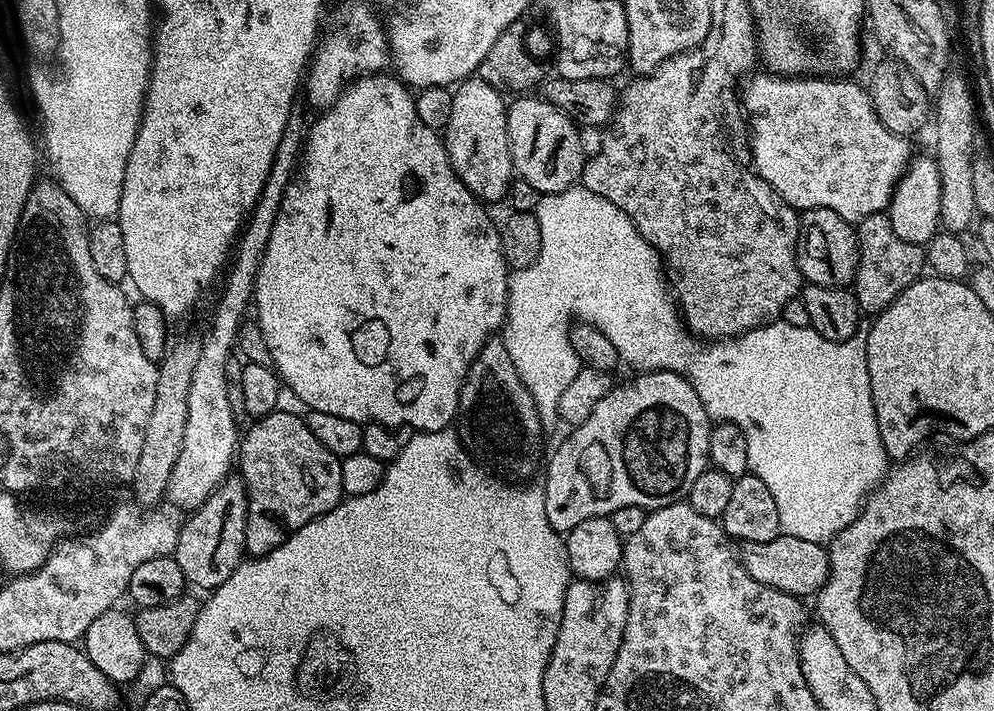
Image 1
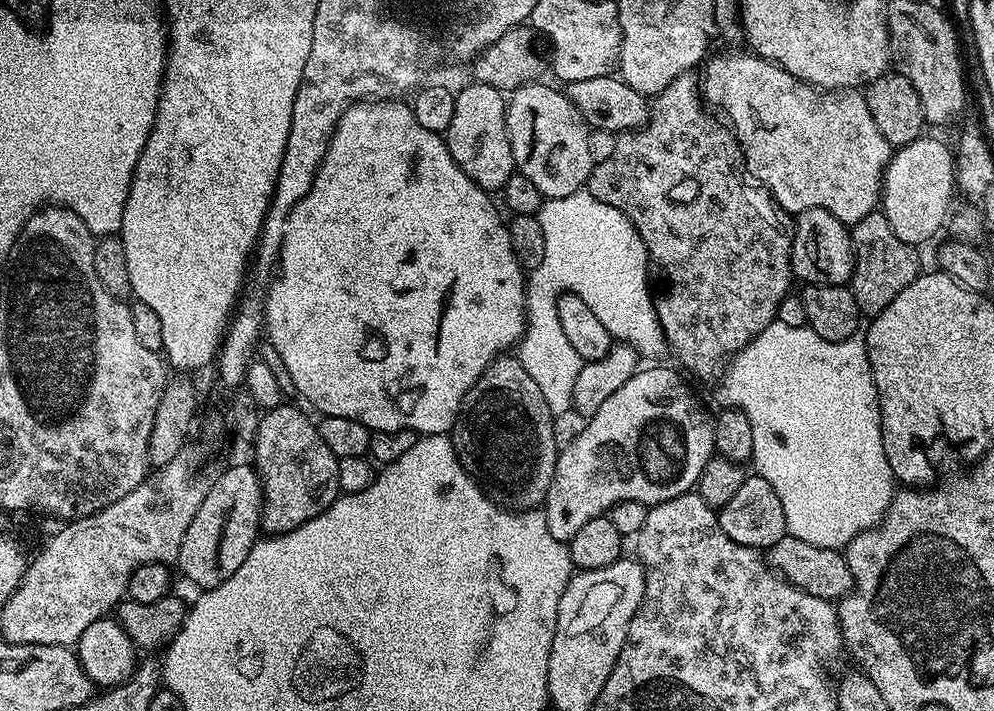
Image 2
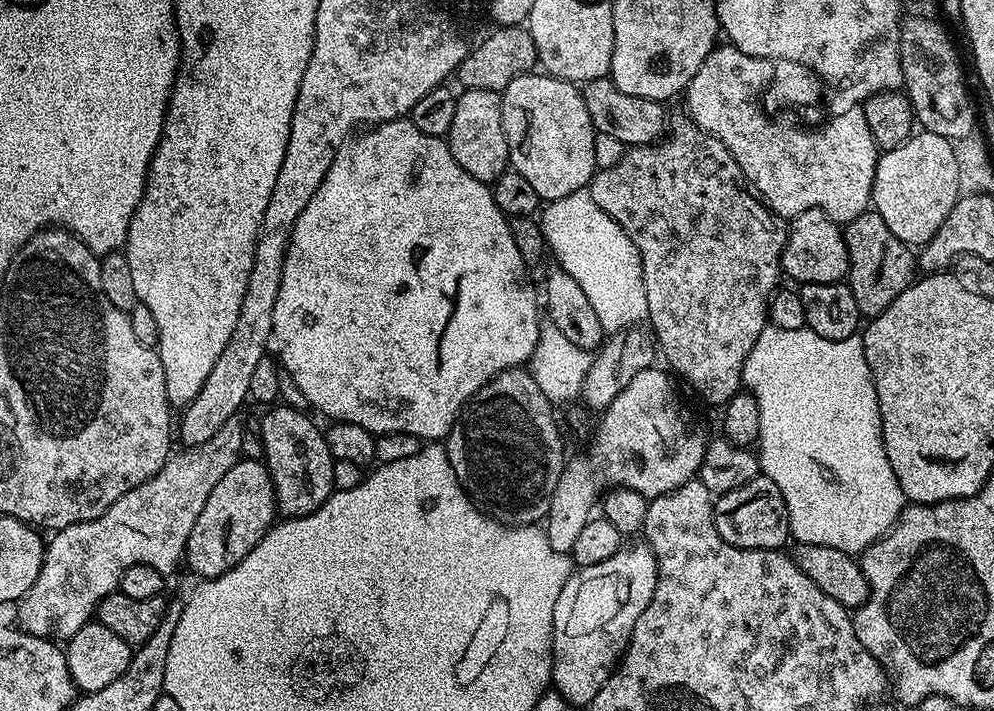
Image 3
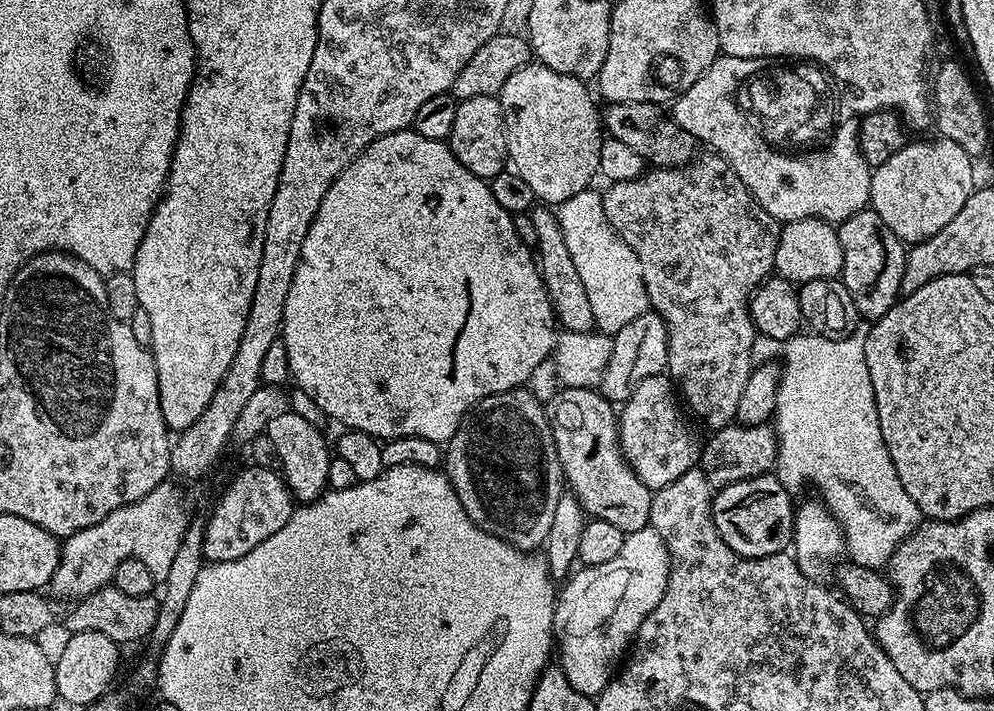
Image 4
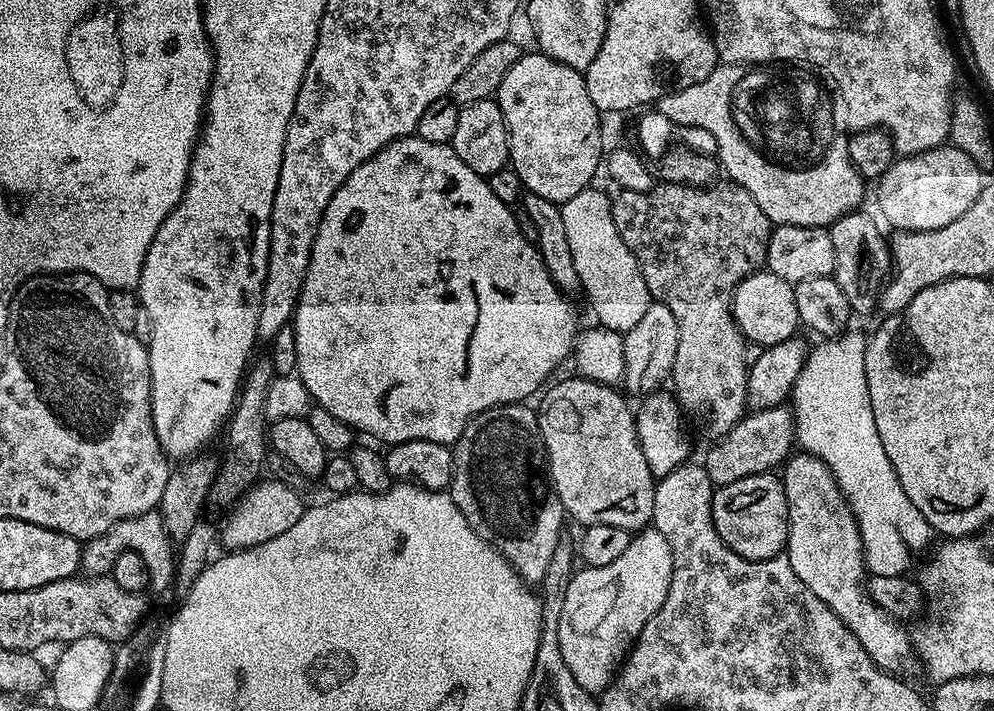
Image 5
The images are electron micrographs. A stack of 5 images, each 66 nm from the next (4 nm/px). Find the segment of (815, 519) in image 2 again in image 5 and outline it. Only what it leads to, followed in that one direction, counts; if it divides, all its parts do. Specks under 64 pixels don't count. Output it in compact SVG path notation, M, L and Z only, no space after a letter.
M849 331L847 334L841 335L839 338L828 338L817 348L813 347L809 351L806 362L802 366L802 374L798 374L798 380L792 388L790 397L791 407L794 409L796 418L796 444L799 445L807 455L817 456L822 462L826 462L826 466L836 476L836 485L840 487L841 492L848 497L848 505L853 516L856 517L856 525L860 531L860 537L864 543L864 563L867 571L872 576L902 576L909 570L908 563L912 560L912 552L916 552L919 548L924 548L928 544L928 539L934 536L934 530L926 522L926 518L922 518L922 514L918 510L918 506L914 506L914 502L910 502L910 498L906 498L906 490L902 490L902 482L898 482L898 478L894 474L894 466L890 466L890 458L886 458L886 450L882 450L882 438L878 438L878 426L874 426L874 410L870 410L870 390L866 386L866 362L864 361L864 351L868 345L865 333Z

